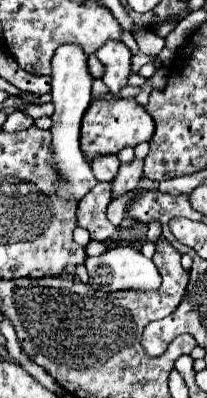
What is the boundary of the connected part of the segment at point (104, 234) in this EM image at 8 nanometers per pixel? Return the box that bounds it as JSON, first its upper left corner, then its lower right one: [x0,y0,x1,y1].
[78,182,136,240]

